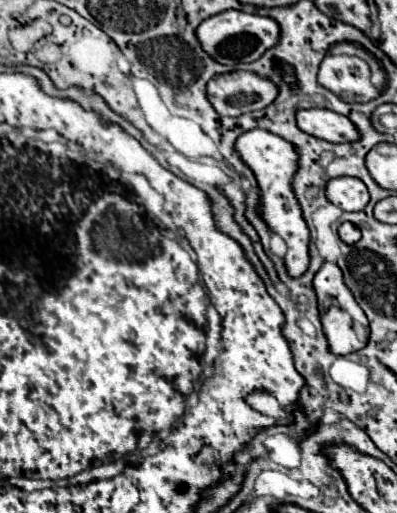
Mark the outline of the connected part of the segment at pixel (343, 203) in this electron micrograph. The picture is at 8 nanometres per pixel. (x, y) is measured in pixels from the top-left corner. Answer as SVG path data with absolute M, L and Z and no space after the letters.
M335 178L327 182L327 198L345 212L359 212L369 202L369 190L359 178Z

